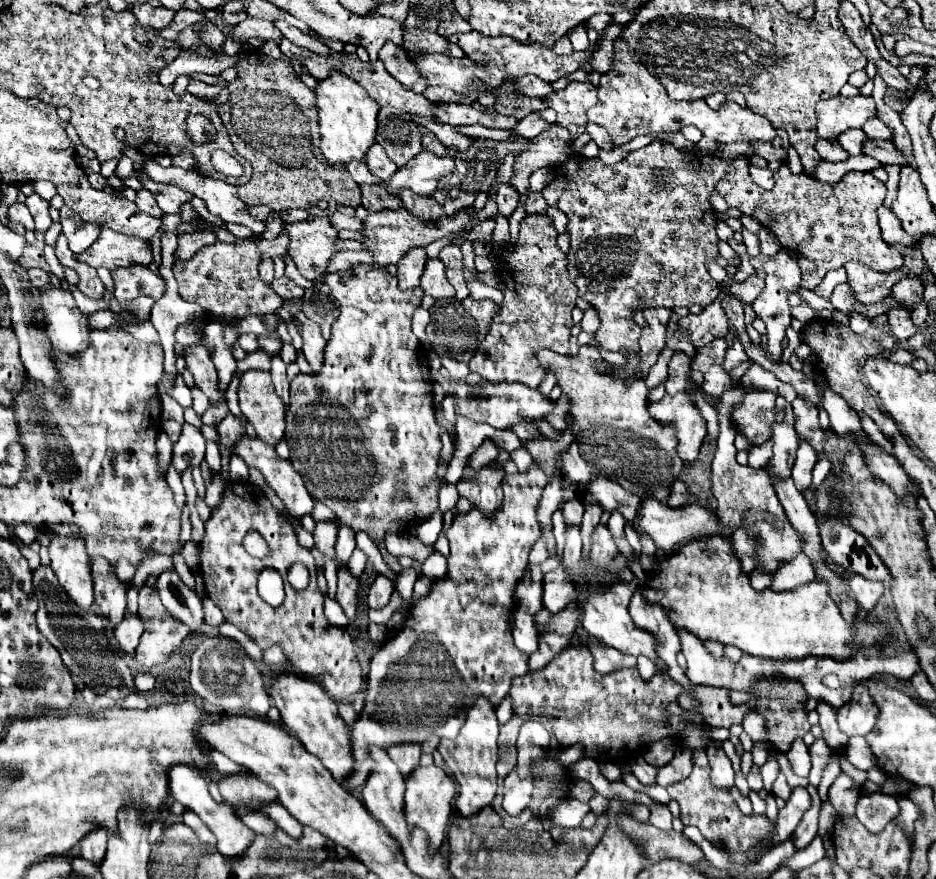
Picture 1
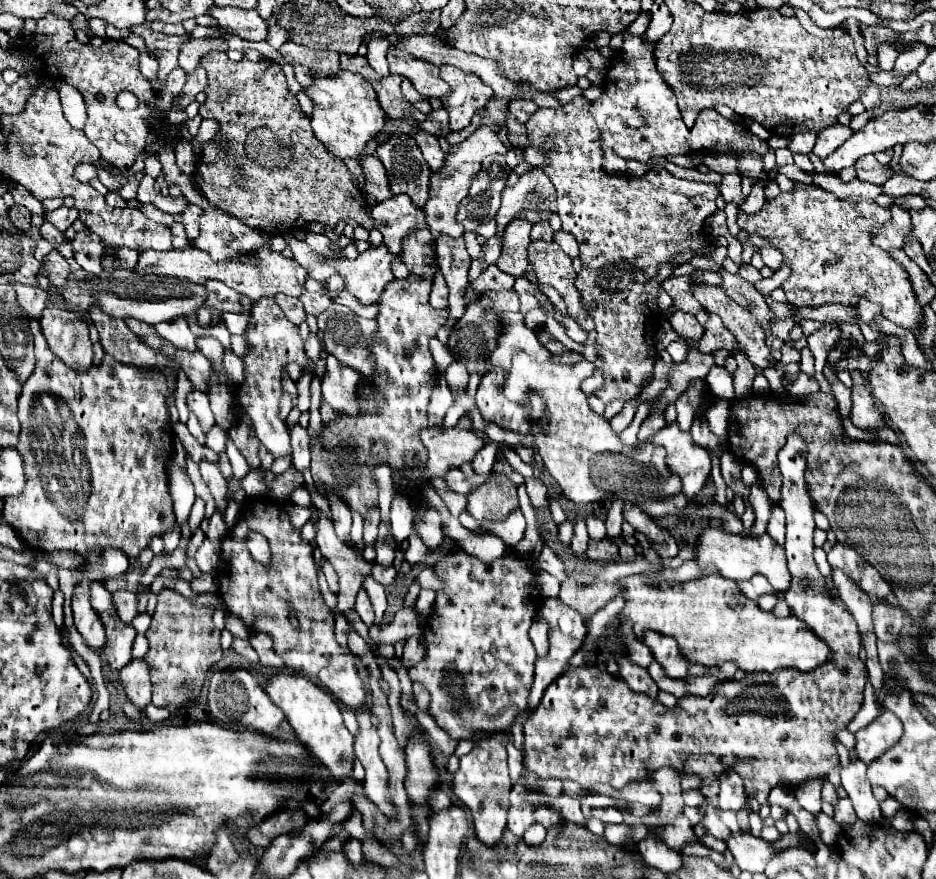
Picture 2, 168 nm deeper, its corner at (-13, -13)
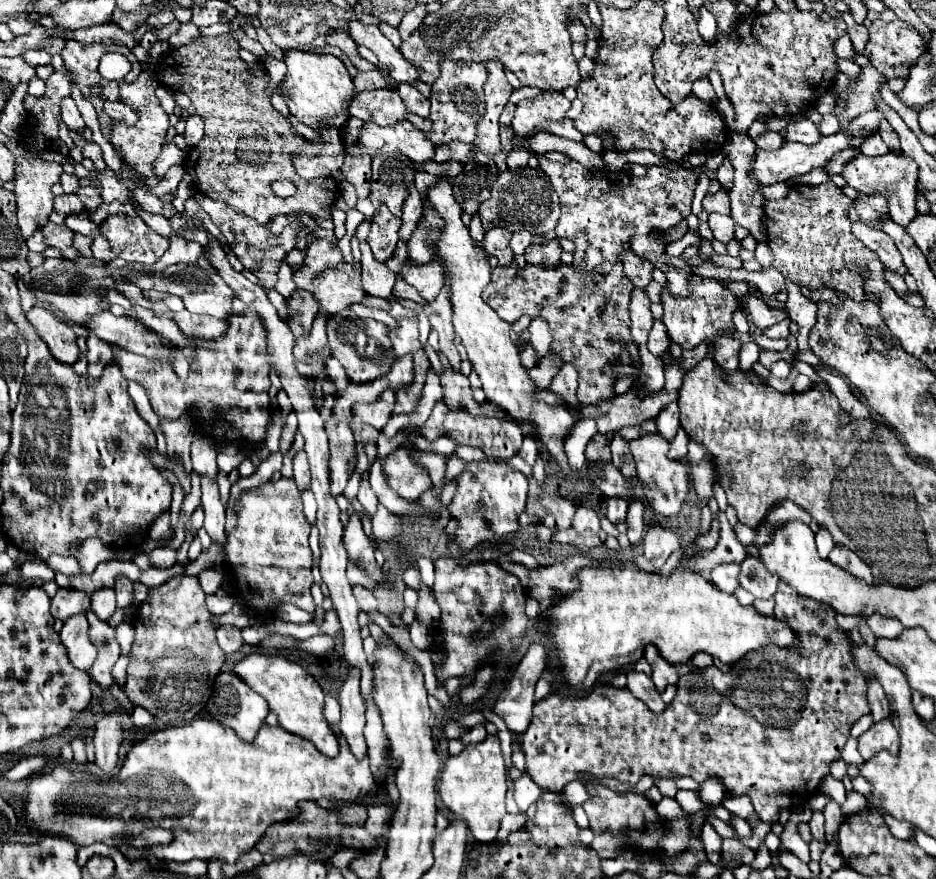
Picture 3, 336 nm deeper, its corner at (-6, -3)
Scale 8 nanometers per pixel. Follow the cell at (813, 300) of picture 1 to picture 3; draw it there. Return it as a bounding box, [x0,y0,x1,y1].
[884,269,908,296]

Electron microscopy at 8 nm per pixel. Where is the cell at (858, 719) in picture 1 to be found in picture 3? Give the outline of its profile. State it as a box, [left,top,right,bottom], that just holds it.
[858,719,898,759]

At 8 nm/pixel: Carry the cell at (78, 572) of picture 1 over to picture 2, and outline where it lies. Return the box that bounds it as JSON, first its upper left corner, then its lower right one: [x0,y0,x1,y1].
[73,579,105,655]

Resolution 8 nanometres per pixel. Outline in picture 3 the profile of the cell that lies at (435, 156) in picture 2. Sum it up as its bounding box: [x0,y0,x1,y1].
[360,121,434,163]

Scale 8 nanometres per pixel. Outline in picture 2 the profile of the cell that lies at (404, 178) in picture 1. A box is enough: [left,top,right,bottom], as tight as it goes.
[371,195,427,255]

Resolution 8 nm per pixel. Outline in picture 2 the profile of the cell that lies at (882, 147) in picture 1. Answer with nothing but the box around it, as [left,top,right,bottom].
[855,155,889,185]

